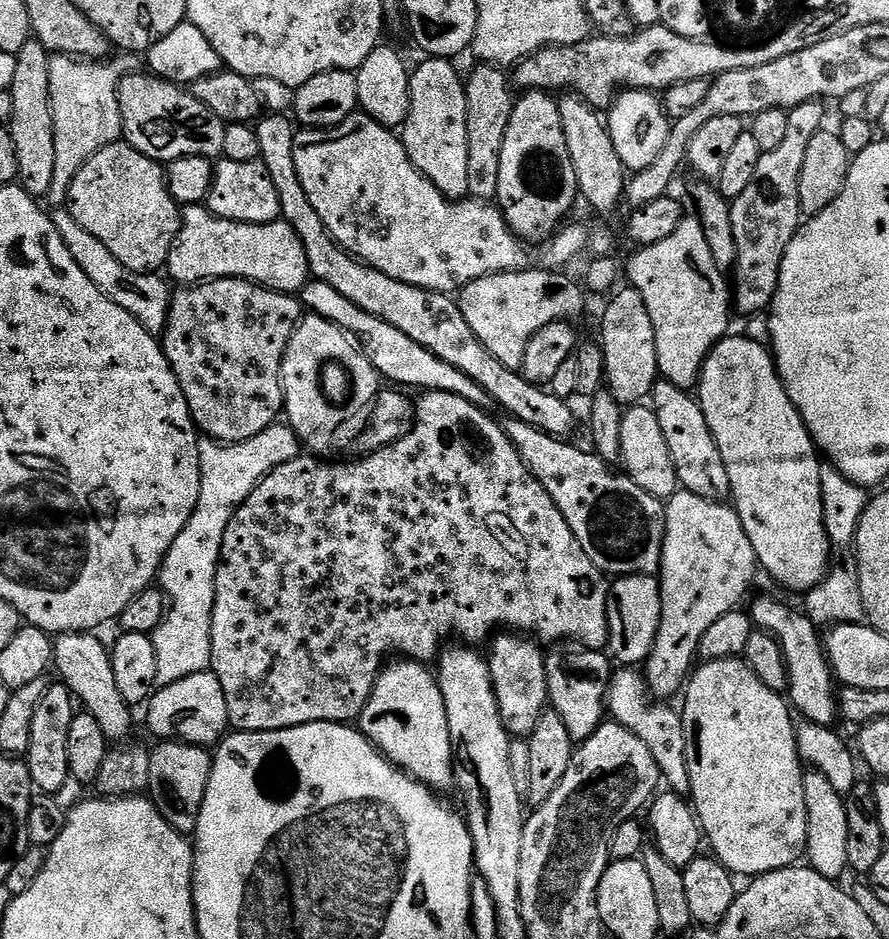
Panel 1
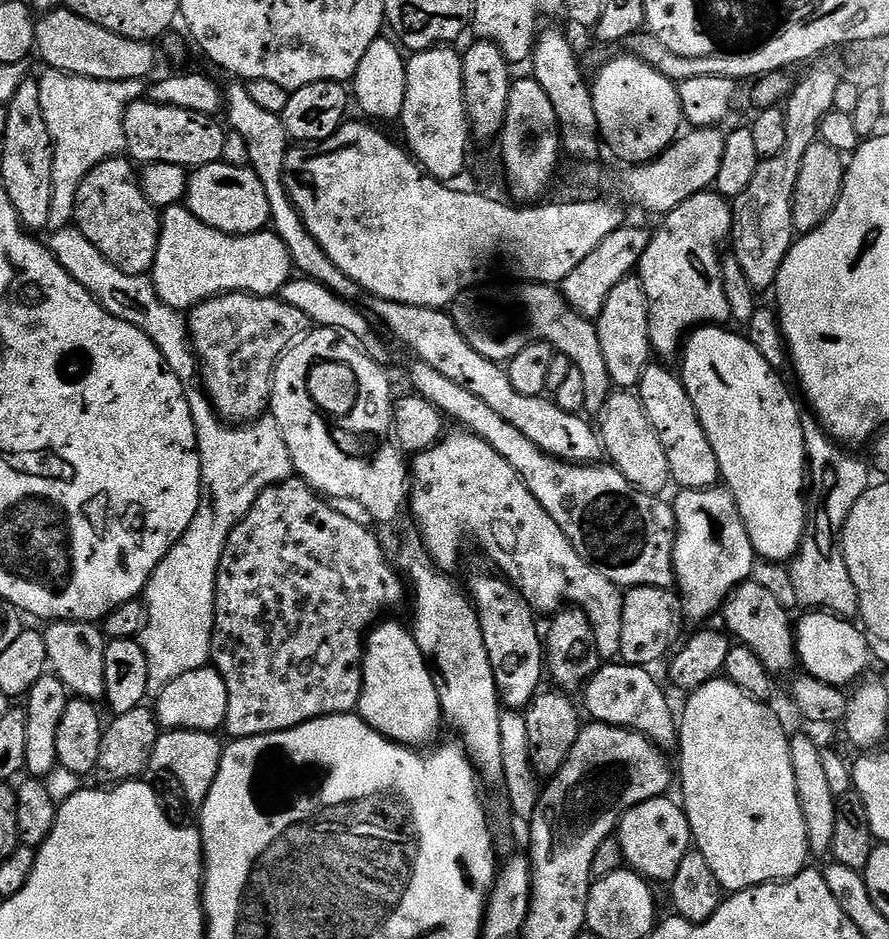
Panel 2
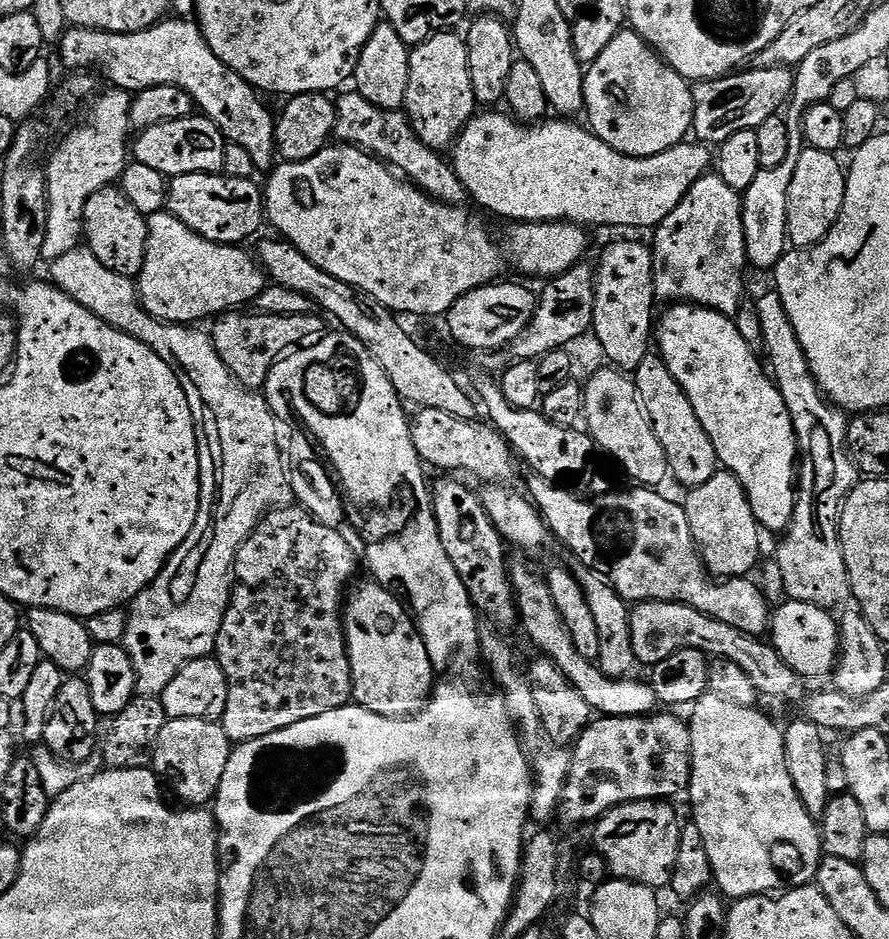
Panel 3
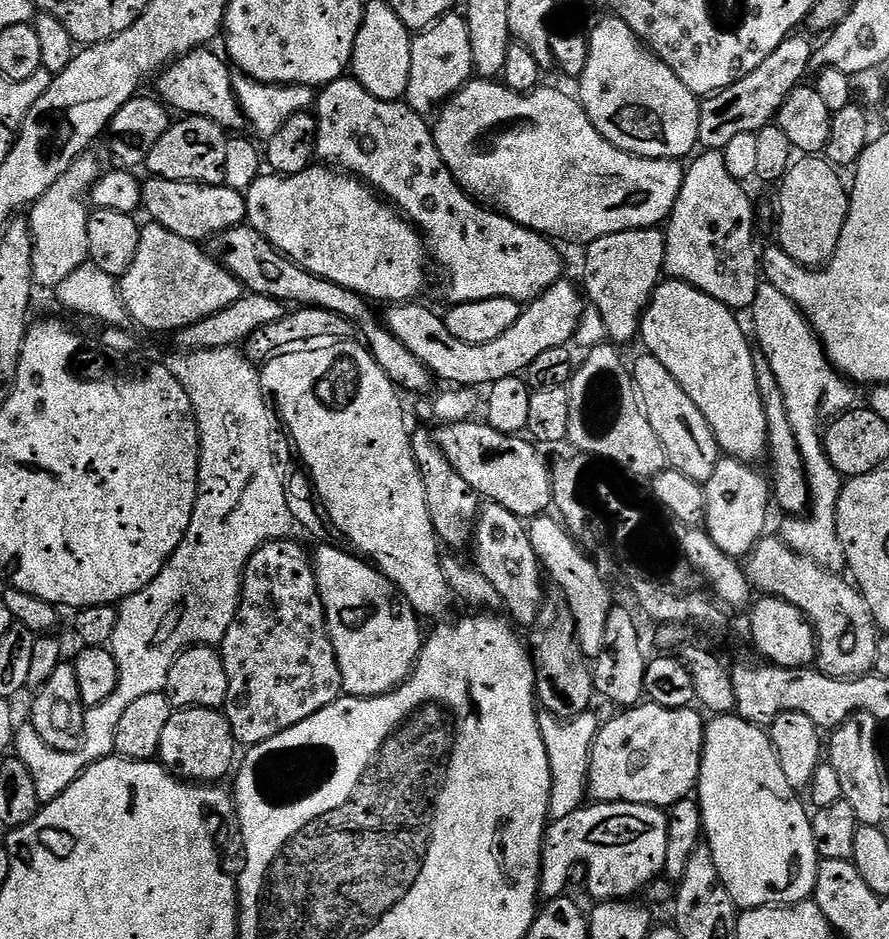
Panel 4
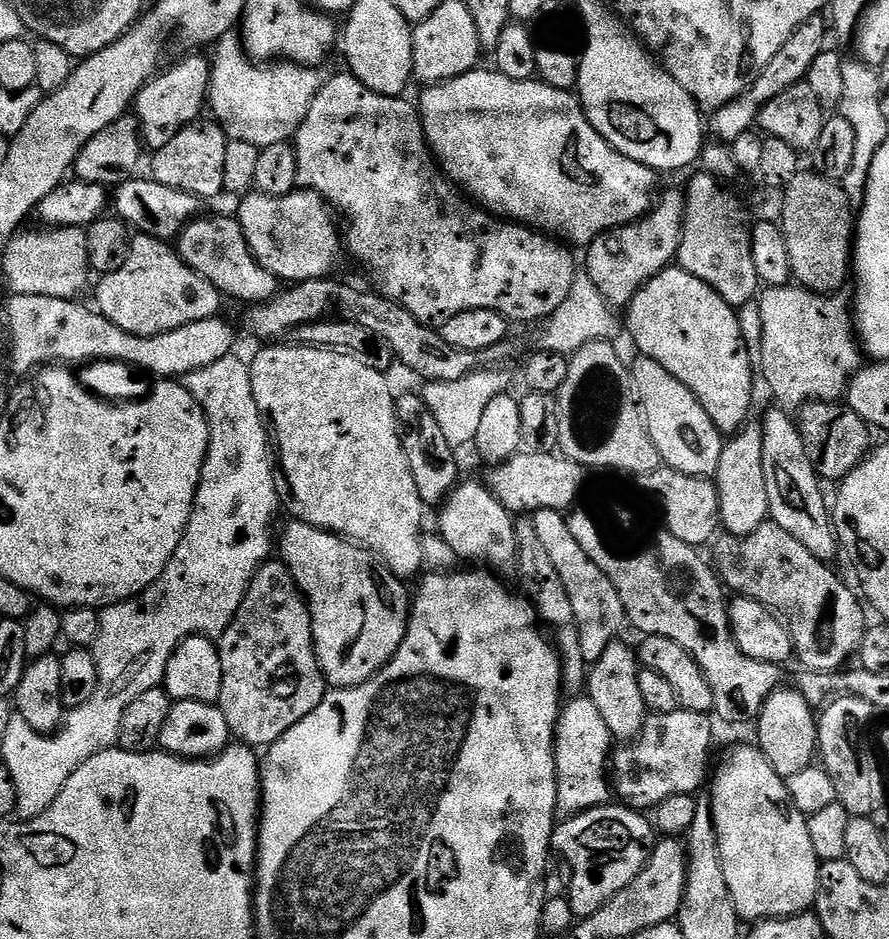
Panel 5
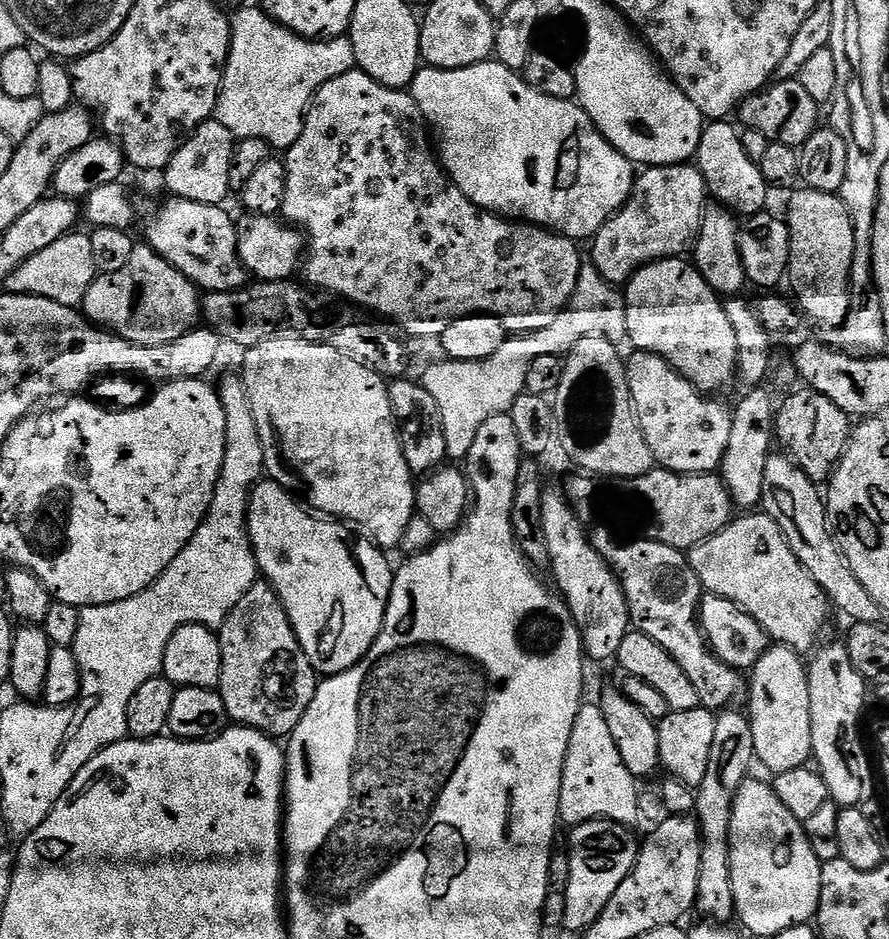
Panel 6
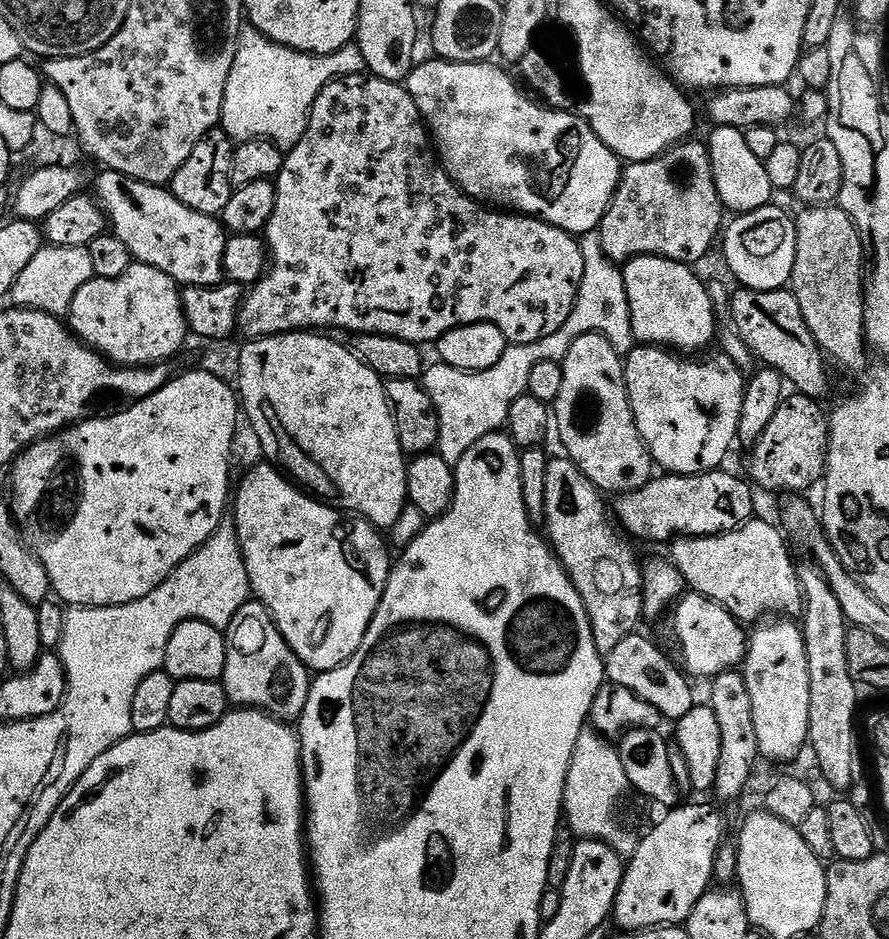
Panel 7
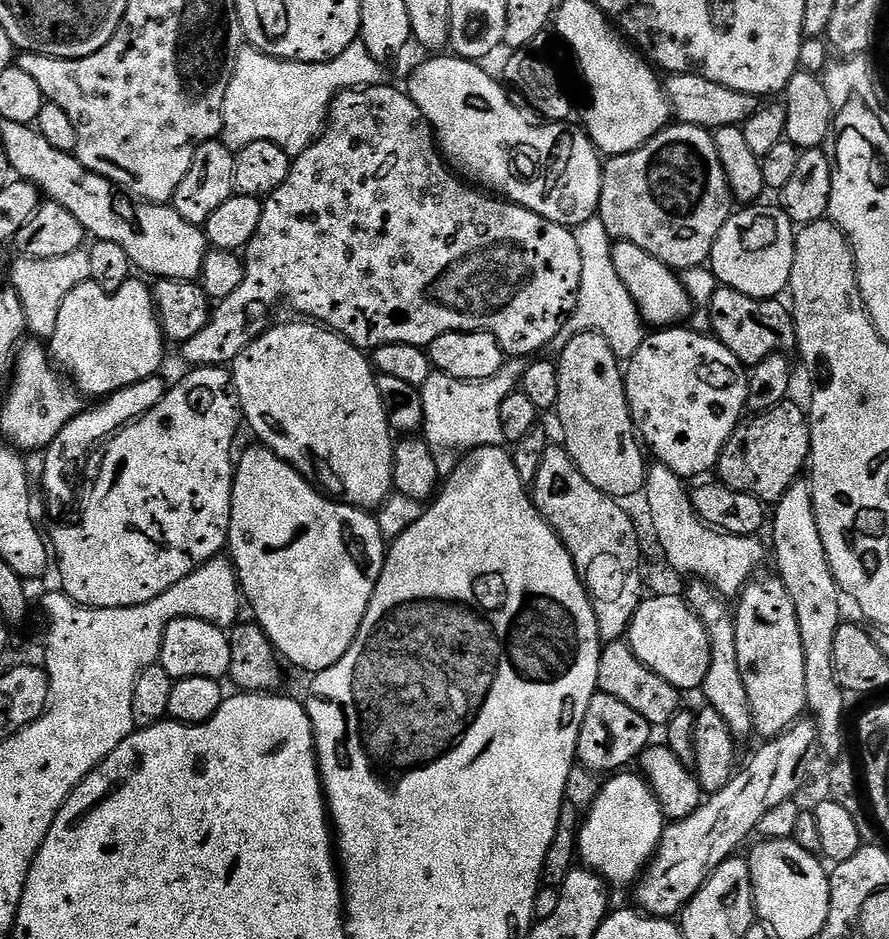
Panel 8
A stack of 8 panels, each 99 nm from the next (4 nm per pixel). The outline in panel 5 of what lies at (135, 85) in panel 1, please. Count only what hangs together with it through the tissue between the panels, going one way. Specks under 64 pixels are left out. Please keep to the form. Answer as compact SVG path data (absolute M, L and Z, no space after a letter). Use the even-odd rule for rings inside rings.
M201 118L194 124L188 124L178 134L174 134L174 138L166 142L166 146L155 149L151 179L162 186L177 188L201 198L221 195L224 192L222 169L226 163L229 139L228 133L215 119Z

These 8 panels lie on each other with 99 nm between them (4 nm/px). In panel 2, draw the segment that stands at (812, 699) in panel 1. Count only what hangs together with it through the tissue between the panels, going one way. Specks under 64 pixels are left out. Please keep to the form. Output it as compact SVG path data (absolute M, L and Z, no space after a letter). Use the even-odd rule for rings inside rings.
M756 578L749 579L733 590L731 596L724 602L723 616L725 624L723 627L739 643L754 650L754 654L758 654L758 658L766 666L768 672L779 674L779 672L788 672L792 667L794 669L797 667L794 620L788 617L783 602L766 585L759 584Z

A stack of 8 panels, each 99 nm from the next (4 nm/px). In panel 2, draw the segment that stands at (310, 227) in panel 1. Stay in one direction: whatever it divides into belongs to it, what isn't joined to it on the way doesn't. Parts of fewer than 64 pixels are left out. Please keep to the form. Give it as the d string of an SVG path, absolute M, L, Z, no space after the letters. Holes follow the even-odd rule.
M232 82L232 85L227 85L226 117L228 116L235 132L242 134L246 146L250 149L250 167L253 172L258 174L263 188L266 189L266 199L270 201L270 214L272 215L271 231L275 232L278 238L282 238L282 242L286 242L286 250L290 250L293 269L299 275L310 278L314 282L322 282L322 286L334 290L339 296L356 298L356 295L361 295L362 290L350 278L346 278L346 274L342 274L342 270L338 270L338 266L334 266L334 262L330 262L330 258L326 258L326 250L322 250L322 246L318 246L314 234L310 234L302 214L296 209L286 190L284 167L290 141L281 113L263 108L244 88L247 87L240 82ZM373 299L371 303L371 315L377 321L380 319L413 352L416 360L426 362L434 370L438 370L438 374L450 378L450 382L458 382L462 390L470 390L470 394L482 398L482 402L486 402L490 410L494 410L501 418L506 418L510 426L522 430L522 434L526 434L526 438L530 438L530 442L534 442L534 446L538 446L547 456L581 466L605 459L604 441L600 439L599 431L583 420L583 415L562 410L555 399L547 395L518 394L507 371L497 361L478 354L478 350L474 350L474 346L466 342L451 311L426 306L406 306L402 302L389 300Z

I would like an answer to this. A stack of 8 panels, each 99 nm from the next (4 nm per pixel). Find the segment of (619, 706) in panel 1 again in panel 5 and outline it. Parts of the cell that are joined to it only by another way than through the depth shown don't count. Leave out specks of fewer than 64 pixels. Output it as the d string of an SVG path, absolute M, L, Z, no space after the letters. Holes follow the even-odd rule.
M461 479L452 489L447 500L439 505L440 533L439 539L450 545L450 550L461 561L477 560L477 565L489 569L511 569L516 563L516 543L514 542L514 526L516 520L513 513L502 506L502 502L492 493L487 483L479 484L476 480Z

